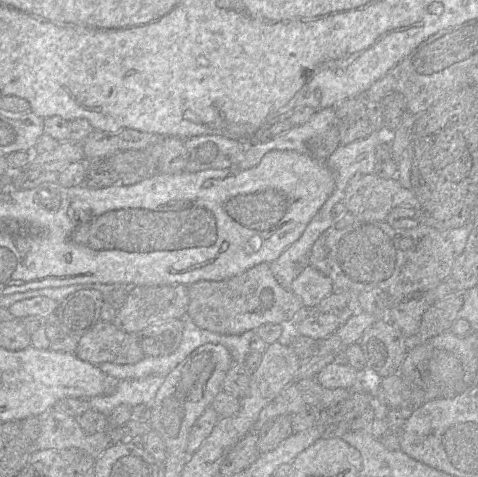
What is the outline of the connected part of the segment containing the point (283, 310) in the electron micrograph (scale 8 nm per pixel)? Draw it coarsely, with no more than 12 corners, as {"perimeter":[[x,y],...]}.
{"perimeter":[[269,263],[188,287],[187,315],[240,335],[303,307]]}

